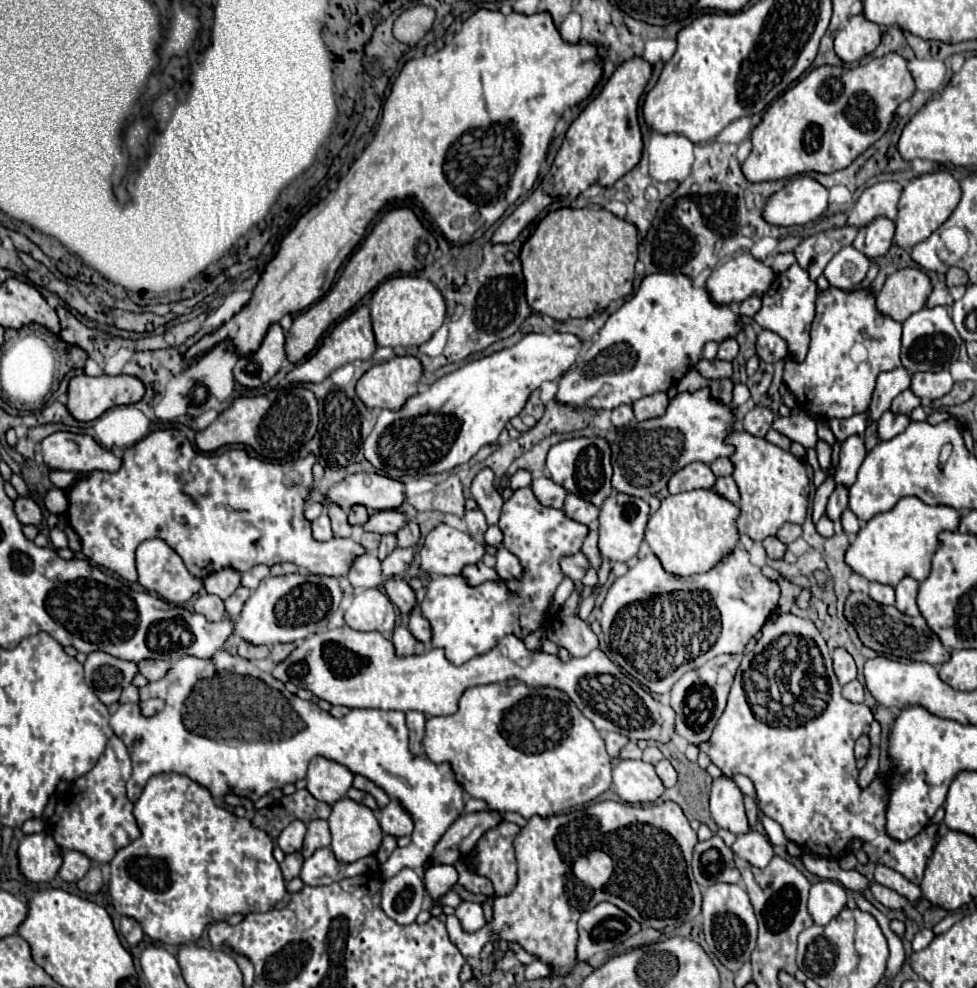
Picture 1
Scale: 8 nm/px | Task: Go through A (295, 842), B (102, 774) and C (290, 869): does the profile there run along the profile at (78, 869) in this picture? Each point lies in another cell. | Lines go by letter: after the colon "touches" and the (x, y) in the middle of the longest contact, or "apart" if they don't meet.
A: apart
B: touches (81, 853)
C: apart

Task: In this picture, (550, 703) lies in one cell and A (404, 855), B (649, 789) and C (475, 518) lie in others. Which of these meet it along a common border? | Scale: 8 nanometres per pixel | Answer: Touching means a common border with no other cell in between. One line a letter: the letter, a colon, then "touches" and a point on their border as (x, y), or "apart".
A: touches (451, 771)
B: touches (612, 778)
C: apart

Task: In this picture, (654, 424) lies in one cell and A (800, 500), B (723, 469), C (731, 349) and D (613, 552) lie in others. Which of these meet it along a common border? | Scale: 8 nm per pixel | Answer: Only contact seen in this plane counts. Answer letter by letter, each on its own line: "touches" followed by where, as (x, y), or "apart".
A: touches (729, 444)
B: touches (717, 458)
C: apart
D: touches (631, 495)

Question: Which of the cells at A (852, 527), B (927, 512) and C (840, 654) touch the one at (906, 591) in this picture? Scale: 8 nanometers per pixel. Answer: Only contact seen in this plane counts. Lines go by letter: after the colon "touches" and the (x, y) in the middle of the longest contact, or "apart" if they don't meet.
A: apart
B: touches (909, 577)
C: apart

